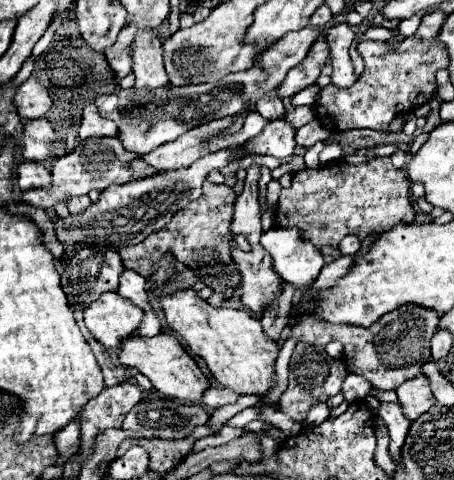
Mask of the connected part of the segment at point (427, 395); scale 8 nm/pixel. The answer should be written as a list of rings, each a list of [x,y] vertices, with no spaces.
[[[425,374],[405,380],[395,392],[397,392],[399,404],[403,406],[403,412],[407,414],[409,420],[419,418],[423,412],[427,412],[435,404],[435,396],[429,388],[429,380]]]

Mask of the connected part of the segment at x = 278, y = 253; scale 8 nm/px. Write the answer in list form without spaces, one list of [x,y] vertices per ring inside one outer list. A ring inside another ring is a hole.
[[[271,228],[263,232],[261,246],[271,254],[273,270],[281,280],[299,290],[309,288],[325,266],[323,254],[303,240],[299,230]]]

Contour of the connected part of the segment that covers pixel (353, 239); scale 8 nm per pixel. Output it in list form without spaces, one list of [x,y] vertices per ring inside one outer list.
[[[353,234],[345,236],[341,240],[341,244],[339,244],[339,252],[341,254],[355,254],[359,248],[361,248],[361,240],[357,236],[353,236]]]

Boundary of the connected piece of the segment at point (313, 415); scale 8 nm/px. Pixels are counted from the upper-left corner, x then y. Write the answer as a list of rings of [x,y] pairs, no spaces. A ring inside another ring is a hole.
[[[315,404],[315,406],[309,410],[307,418],[303,420],[303,426],[305,426],[305,428],[311,428],[311,426],[317,426],[317,424],[325,422],[327,418],[329,418],[329,408],[327,408],[327,404]]]

